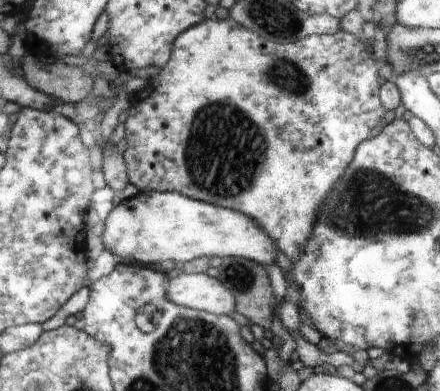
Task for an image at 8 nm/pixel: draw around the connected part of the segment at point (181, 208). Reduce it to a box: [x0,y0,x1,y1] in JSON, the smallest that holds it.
[101,191,300,366]

